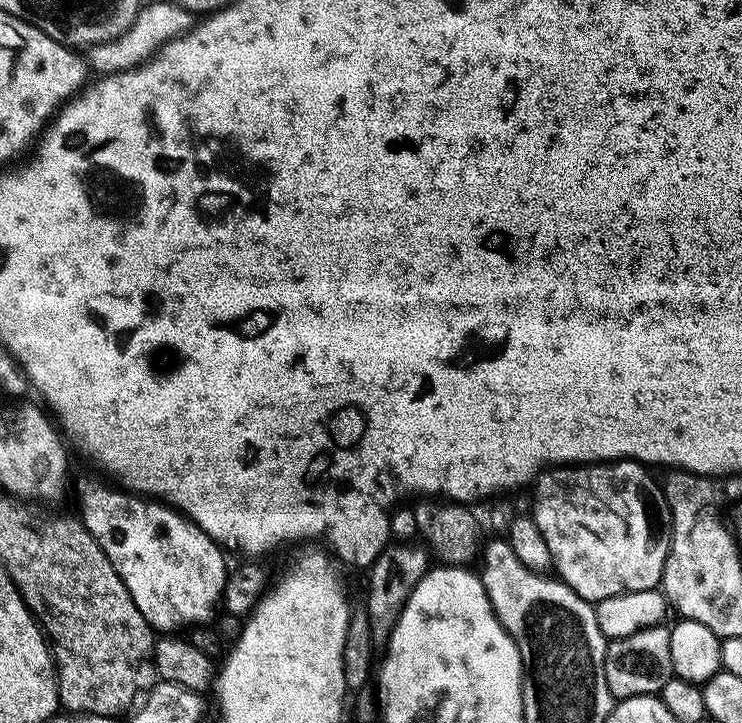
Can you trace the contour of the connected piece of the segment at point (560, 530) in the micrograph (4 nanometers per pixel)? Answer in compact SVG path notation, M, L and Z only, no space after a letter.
M617 460L615 462L597 462L595 464L581 464L579 466L560 466L555 470L548 470L535 481L534 507L531 517L535 520L538 530L542 530L542 538L546 538L546 546L550 546L550 554L554 565L554 572L565 584L570 585L583 600L595 602L617 596L623 592L641 592L656 588L664 579L666 558L670 554L672 541L672 515L664 497L664 489L651 476L645 465L634 460Z

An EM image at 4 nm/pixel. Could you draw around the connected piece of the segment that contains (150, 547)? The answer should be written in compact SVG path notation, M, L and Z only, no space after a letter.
M112 488L86 489L80 496L79 515L94 542L98 542L106 558L110 558L110 566L118 570L118 578L122 578L126 590L130 590L134 606L142 610L142 618L146 618L148 625L160 634L175 633L175 628L188 630L193 626L207 625L216 607L217 610L221 607L229 578L230 565L224 561L225 549L208 537L194 521L167 504Z

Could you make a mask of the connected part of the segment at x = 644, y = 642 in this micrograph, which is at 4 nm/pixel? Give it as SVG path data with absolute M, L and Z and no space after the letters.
M664 626L643 628L628 637L608 640L604 649L604 673L613 701L657 695L674 676L670 662L669 629Z

